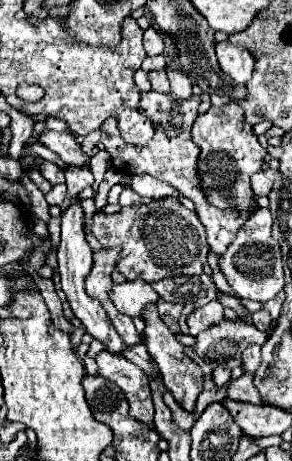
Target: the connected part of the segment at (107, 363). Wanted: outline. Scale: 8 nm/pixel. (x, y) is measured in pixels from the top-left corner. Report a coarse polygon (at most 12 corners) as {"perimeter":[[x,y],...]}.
{"perimeter":[[97,356],[99,374],[115,382],[129,414],[153,426],[147,374],[125,356]]}

